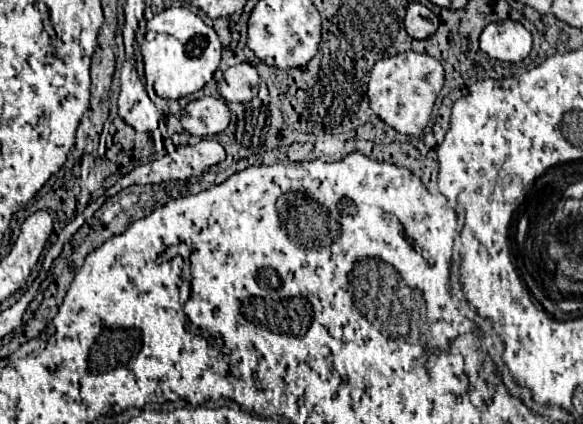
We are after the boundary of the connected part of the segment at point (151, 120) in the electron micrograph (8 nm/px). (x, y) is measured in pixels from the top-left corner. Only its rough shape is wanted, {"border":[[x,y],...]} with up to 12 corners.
{"border":[[132,41],[120,73],[118,115],[156,131],[160,111],[136,75]]}

